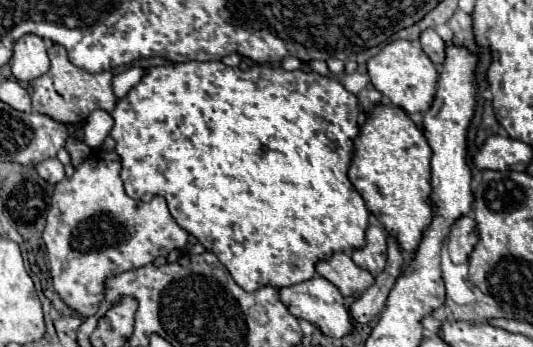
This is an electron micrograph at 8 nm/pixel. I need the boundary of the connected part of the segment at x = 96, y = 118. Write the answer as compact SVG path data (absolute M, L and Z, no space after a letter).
M97 109L93 111L87 121L83 123L83 133L85 133L85 143L93 149L99 149L103 139L111 133L113 129L113 117L103 111L103 109Z

